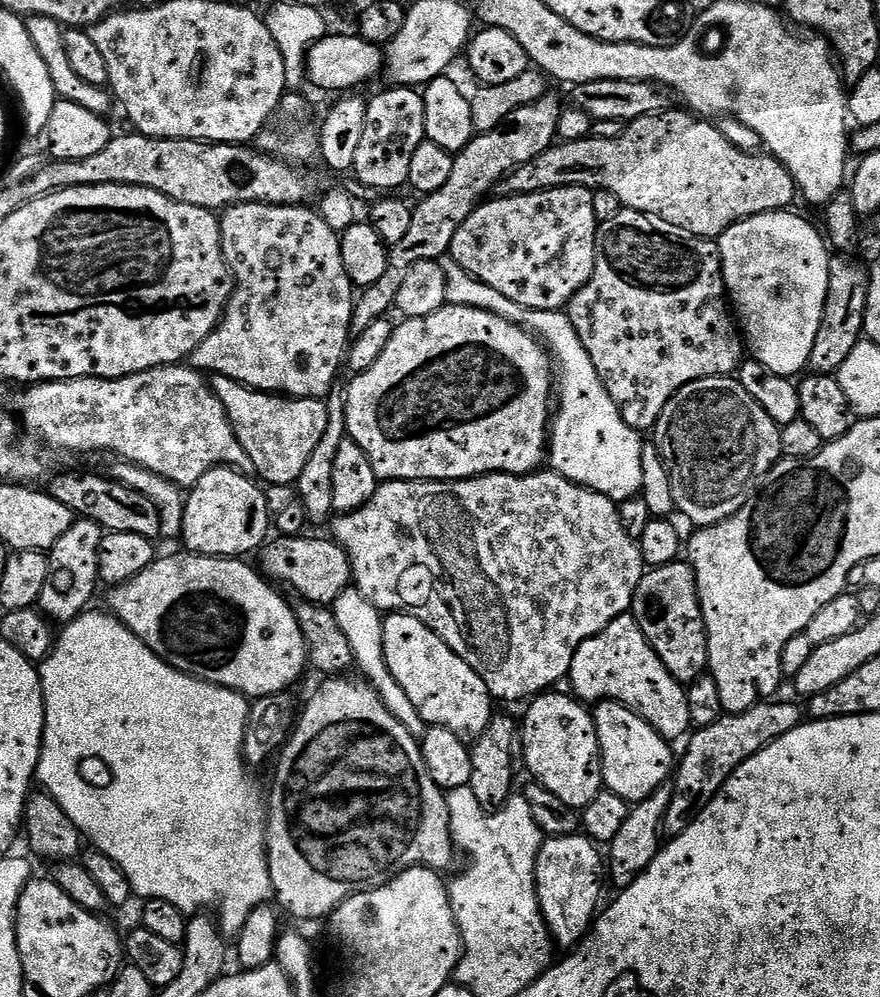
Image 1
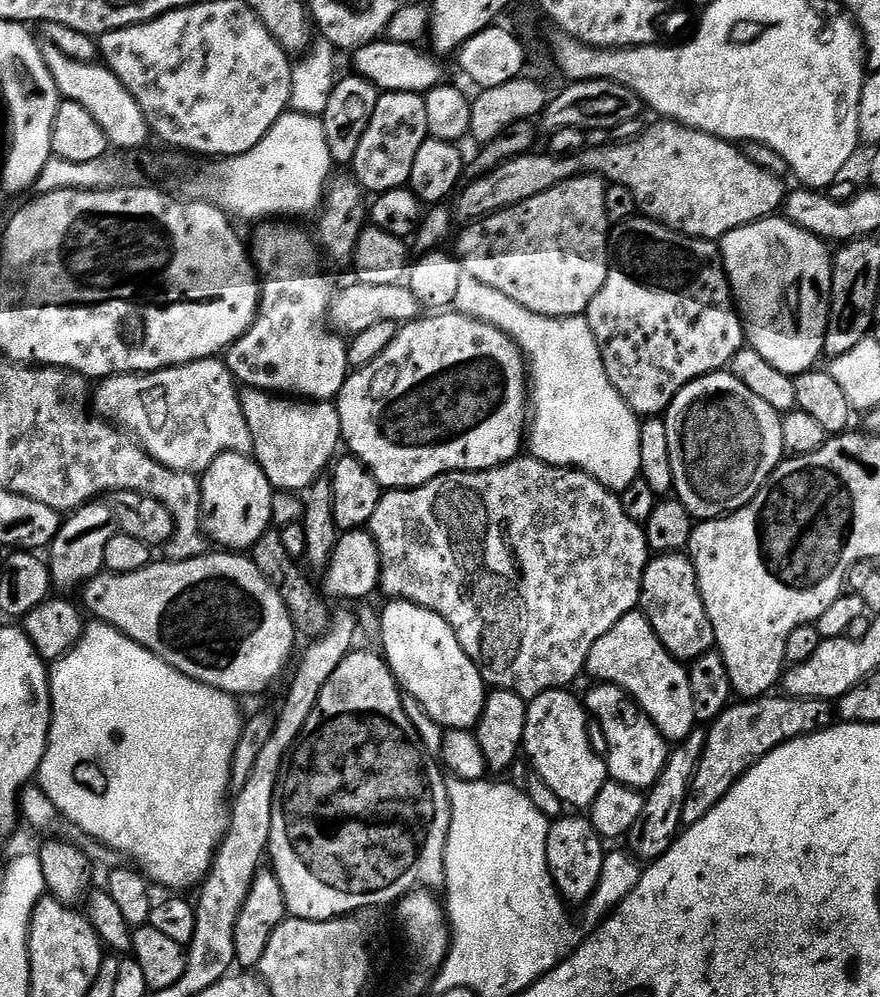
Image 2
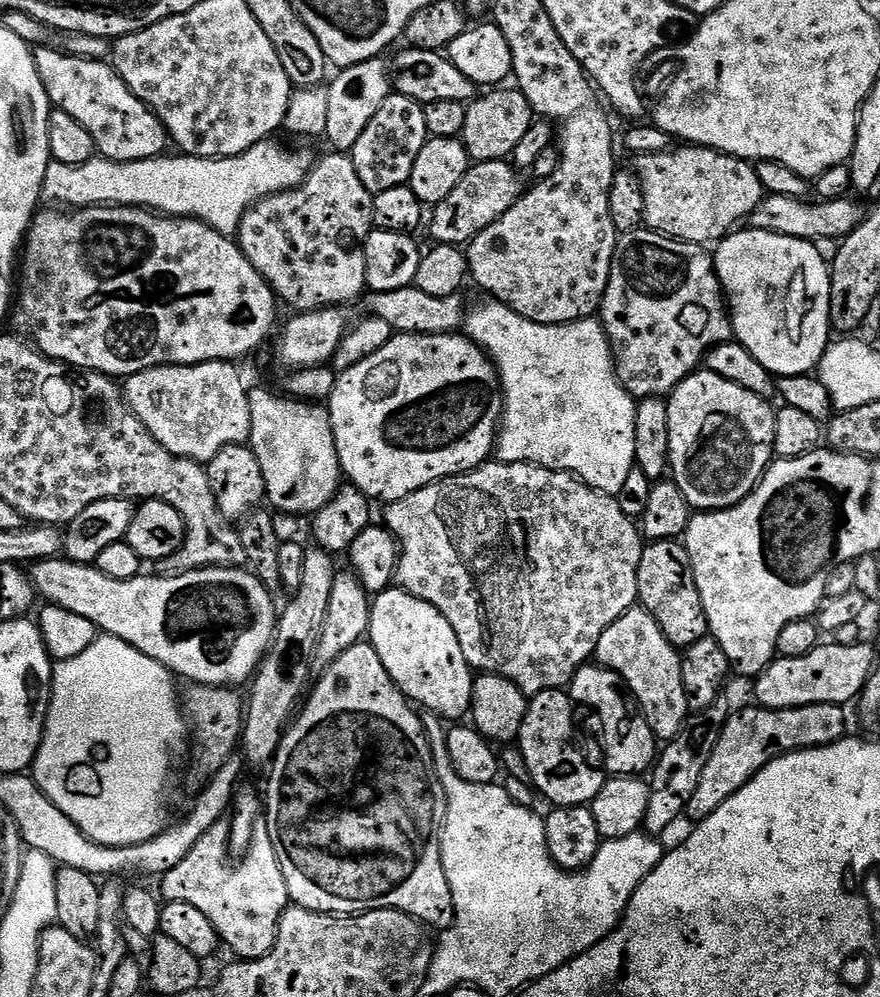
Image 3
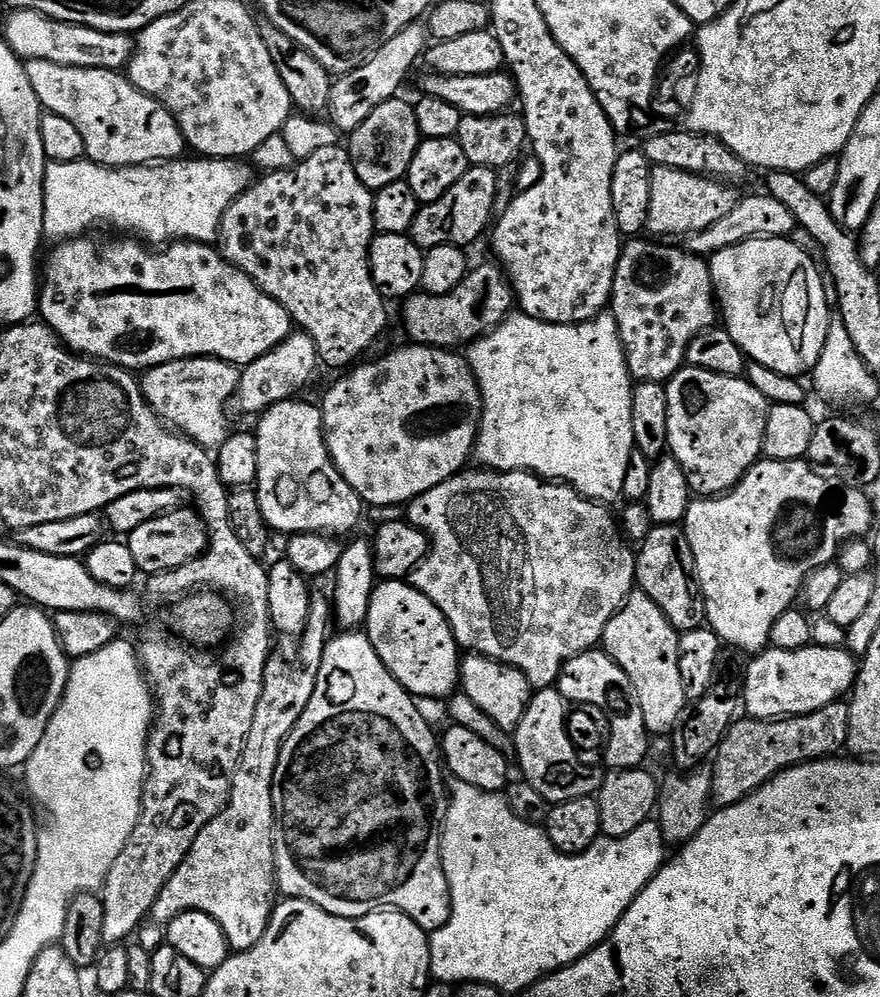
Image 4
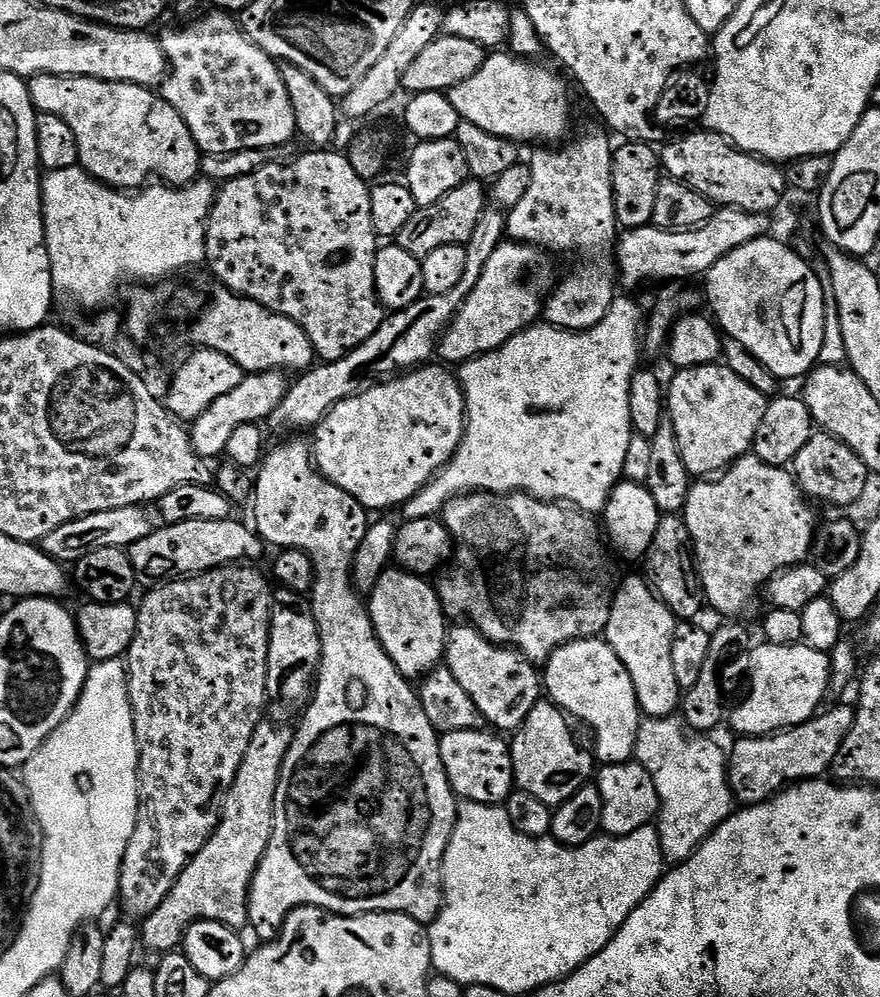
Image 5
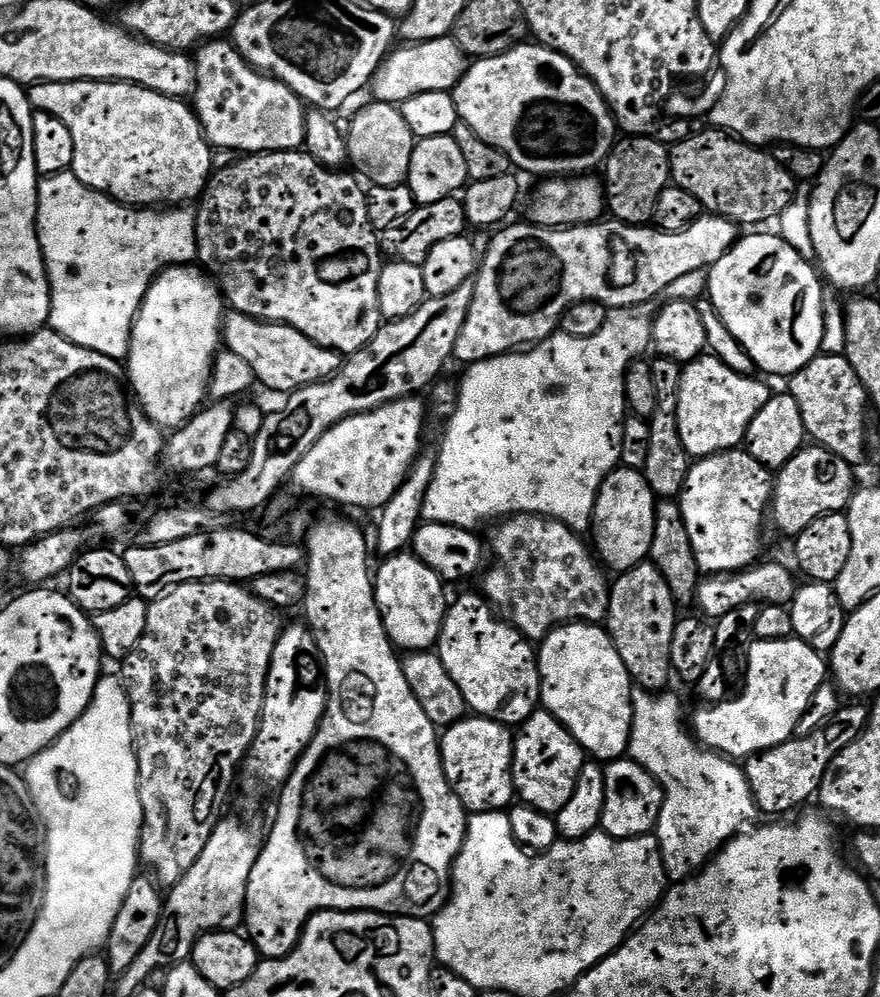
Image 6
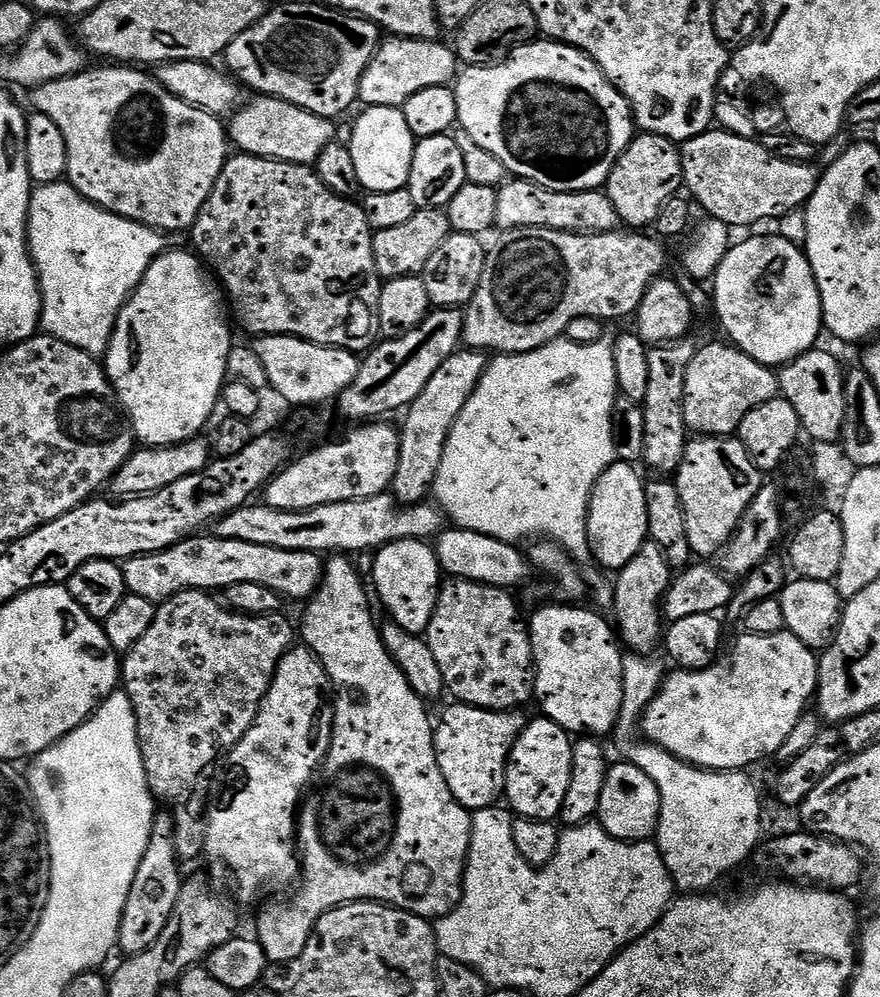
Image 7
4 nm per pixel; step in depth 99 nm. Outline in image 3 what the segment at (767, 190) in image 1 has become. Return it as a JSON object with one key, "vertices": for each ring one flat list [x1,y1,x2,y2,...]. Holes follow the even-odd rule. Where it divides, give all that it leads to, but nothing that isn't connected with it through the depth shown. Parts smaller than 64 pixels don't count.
{"vertices":[[672,146,667,152,635,157,634,163,636,177,642,182,642,194,646,194,644,224,654,232,670,236,674,240,684,240,687,244,708,246,723,240,726,234,739,225,736,224,739,220,747,221,751,217,766,195,756,169,749,161,740,160,737,156,727,156,716,148],[508,160,473,163,462,182,431,209,433,241,467,246,479,232,486,230,486,226,498,222,498,218,502,218,502,214,524,195,526,183,519,175,523,176]]}

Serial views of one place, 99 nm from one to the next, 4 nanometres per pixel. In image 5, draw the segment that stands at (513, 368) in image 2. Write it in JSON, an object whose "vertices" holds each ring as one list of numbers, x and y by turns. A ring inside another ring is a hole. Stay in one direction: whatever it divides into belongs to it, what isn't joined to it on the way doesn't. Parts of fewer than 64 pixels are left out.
{"vertices":[[429,362,411,371,405,371,403,374,393,375,383,382,373,383,356,396,348,397,344,401,340,401,334,405,314,428,314,434,316,434,316,444,314,443,314,464,327,480,334,482,334,486,346,490,346,494,350,494,350,498,354,498,358,501,363,508,369,510,375,510,375,508,399,509,410,498,417,496,417,494,420,493,420,489,425,488,429,480,431,480,441,468,445,468,445,466,450,463,452,455,458,450,458,446,464,437,465,419,464,390,460,387,457,373,449,370,447,367,441,366,439,363]]}

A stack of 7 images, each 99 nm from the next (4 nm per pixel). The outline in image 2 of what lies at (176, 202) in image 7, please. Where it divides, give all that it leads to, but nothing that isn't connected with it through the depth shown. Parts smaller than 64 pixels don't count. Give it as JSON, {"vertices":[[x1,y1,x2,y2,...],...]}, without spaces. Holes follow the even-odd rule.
{"vertices":[[41,43,40,53,61,97,82,106,82,110,86,110,86,114,90,114,90,118,102,126,113,149,140,148,147,142,150,129,142,114,142,106,134,102,130,90,126,90,126,86,122,86,122,82,118,82,116,75,108,71,107,67,74,62,74,58,66,58,66,54,62,54,62,50,53,44]]}

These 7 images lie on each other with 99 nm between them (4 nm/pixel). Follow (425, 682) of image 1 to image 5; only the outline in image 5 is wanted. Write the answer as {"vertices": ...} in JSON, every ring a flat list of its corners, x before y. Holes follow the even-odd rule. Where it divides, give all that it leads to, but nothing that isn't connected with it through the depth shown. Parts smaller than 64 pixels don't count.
{"vertices":[[392,566,382,574,382,578,378,578,378,586,374,586,367,601,368,614,372,618,380,645,398,671,409,678,423,677,446,656,450,628,444,625,446,617,444,607,440,605,439,591,433,585,431,588,428,583,425,577]]}

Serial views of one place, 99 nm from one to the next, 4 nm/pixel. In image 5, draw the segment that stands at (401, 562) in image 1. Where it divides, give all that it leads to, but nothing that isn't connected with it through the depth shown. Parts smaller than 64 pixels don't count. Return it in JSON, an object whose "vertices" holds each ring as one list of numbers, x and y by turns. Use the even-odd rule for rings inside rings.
{"vertices":[[468,492,464,496,456,496,449,500,447,506,444,507,442,519,444,525,450,530,454,545,450,563,438,576,440,579,440,584,438,583,440,605,444,607,445,617,457,616,460,619,457,621,467,622,471,627,480,631,490,643,498,644,502,648,515,648,537,666,547,664,548,659,554,654,554,650,558,650,564,644,575,640,591,640,603,633,610,618,612,597,615,596,618,587,618,575,616,576,615,570,612,569,613,557,602,539,601,525,597,521,595,524,592,521,595,519,589,513,563,502,539,500,525,492]]}

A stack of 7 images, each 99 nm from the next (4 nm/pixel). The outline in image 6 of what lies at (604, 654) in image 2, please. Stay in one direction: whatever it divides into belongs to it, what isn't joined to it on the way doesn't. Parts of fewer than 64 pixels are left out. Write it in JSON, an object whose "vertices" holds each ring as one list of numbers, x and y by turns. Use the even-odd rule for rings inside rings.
{"vertices":[[650,562,634,566,629,572,621,572,611,581,608,594,608,615,606,631,612,637,618,654,622,654,622,662,626,662,626,670,633,681,644,690,664,690,668,684,668,676,673,675,670,662,670,641,674,638,674,626,678,619,678,605,670,594,670,586,666,586,666,578]]}

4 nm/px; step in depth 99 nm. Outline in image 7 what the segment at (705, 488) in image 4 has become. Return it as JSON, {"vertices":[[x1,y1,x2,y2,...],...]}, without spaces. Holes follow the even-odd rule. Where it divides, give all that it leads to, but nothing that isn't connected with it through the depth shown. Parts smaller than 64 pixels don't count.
{"vertices":[[731,343,697,347,686,370,684,421,689,433,731,437,739,433,742,418,754,406,770,402,778,394,778,376,767,364,759,364]]}

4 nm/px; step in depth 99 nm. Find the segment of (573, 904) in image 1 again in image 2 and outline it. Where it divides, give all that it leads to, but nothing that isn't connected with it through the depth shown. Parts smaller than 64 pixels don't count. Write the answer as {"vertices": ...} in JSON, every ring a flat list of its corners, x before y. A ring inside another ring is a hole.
{"vertices":[[565,814,549,823,546,838,546,862,548,872,552,875,552,881,555,882,561,897,569,905,580,903,583,905,585,902,591,901,600,884,606,844,594,830,591,820,580,814,572,815,576,816]]}

